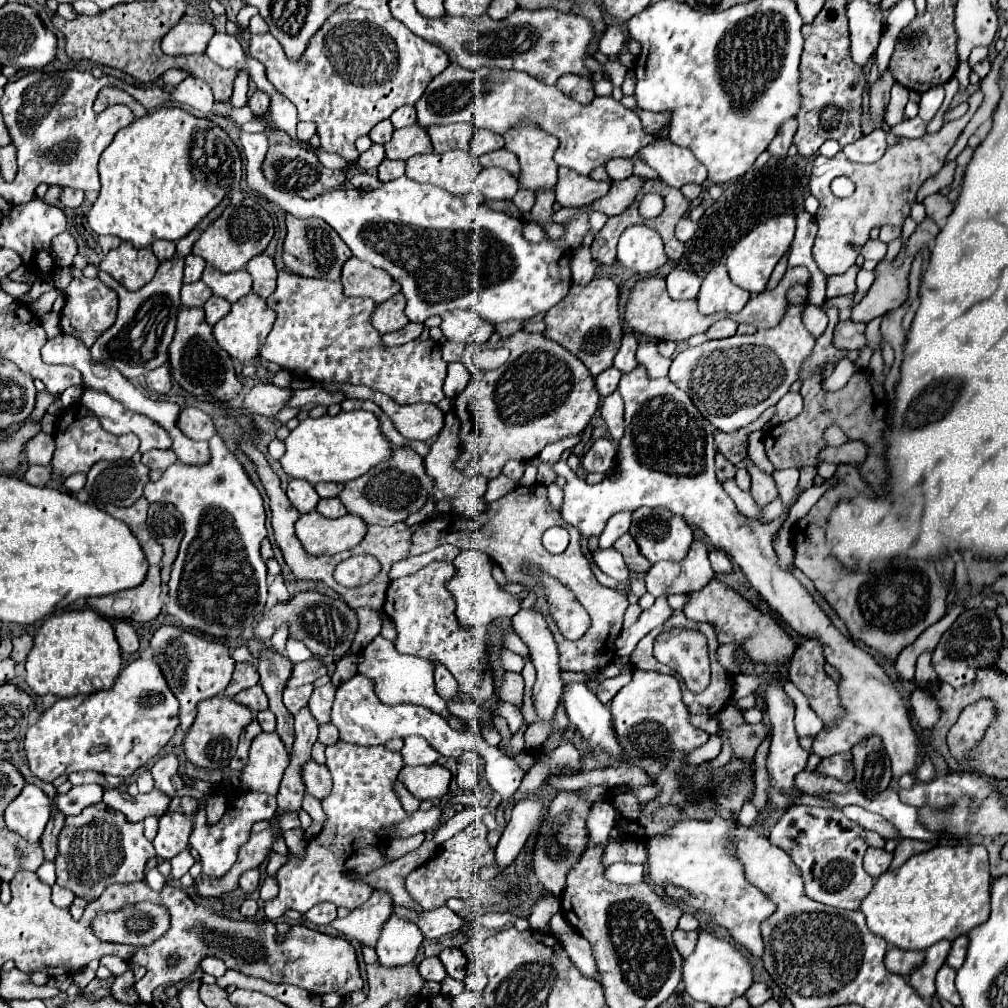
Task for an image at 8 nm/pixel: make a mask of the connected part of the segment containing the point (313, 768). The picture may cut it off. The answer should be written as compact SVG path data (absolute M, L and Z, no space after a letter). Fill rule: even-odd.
M310 758L302 766L302 780L306 786L306 792L322 800L330 792L330 772L326 764L318 764L314 758Z

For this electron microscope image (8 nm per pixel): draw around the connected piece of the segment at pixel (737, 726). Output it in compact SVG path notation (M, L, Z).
M728 704L720 714L718 714L718 726L728 734L732 752L744 760L752 762L756 748L762 744L762 740L768 734L768 728L758 722L758 724L746 724L740 710L736 710L732 704Z

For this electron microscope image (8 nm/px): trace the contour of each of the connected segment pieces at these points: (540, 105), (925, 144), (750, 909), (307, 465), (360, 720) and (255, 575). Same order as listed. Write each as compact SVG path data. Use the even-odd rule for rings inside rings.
M450 64L428 84L424 96L416 102L418 124L428 128L434 124L468 122L474 128L488 128L504 134L522 120L530 120L538 124L540 130L560 140L554 162L584 176L588 176L594 168L610 162L612 158L632 158L636 150L654 140L644 132L638 114L616 102L612 96L596 96L592 104L582 106L560 92L556 86L548 86L538 80L538 94L534 94L530 92L530 84L532 78L528 78L528 74L522 74L520 80L518 72L514 70L488 66L480 70L466 70L458 64Z
M978 88L968 98L970 108L962 118L944 124L940 128L940 132L936 132L936 134L924 134L914 140L900 138L898 144L888 146L886 154L874 164L856 164L856 162L848 160L844 156L844 152L838 152L834 158L816 156L816 160L812 164L810 182L808 182L810 194L820 202L820 208L816 212L818 234L816 234L812 254L814 254L818 268L826 276L842 274L850 266L854 266L862 246L868 240L868 232L872 228L876 228L876 226L880 228L886 224L902 228L904 220L910 216L910 206L914 202L918 188L942 168L942 164L946 162L946 154L954 146L956 138L960 136L964 126L970 122L970 118L974 116L974 112L982 104L982 100L984 100L984 94ZM836 176L848 176L852 182L856 182L856 192L848 198L834 196L830 190L830 182Z
M714 818L712 822L680 822L668 836L650 838L648 846L648 876L656 890L662 894L662 884L670 882L690 892L686 900L694 910L702 910L714 918L718 926L724 926L736 942L748 948L754 956L762 956L764 946L760 938L760 922L774 914L776 906L752 886L742 870L742 862L734 856L732 840L734 820Z
M340 412L336 416L306 418L284 440L286 452L280 458L290 478L300 478L312 485L320 482L348 482L364 476L370 468L390 460L392 446L386 440L380 420L372 412Z
M356 674L348 682L340 684L336 690L336 698L332 704L332 722L340 730L340 740L348 744L374 746L386 744L392 738L408 738L412 734L426 738L442 756L456 756L460 750L474 750L476 736L472 732L456 732L448 726L446 718L440 718L432 710L416 704L396 704L388 706L378 700L374 692L374 680L366 678L366 674ZM450 744L454 744L454 752L450 752Z
M220 436L208 440L210 460L206 464L194 466L184 462L174 462L164 470L162 478L154 484L144 486L144 496L148 502L170 502L174 504L186 522L186 534L180 544L178 558L172 564L170 576L170 600L166 604L168 614L180 622L184 628L210 634L214 638L238 638L246 624L256 612L264 610L266 604L266 564L260 556L260 542L266 538L266 512L260 490L254 486L238 456L228 450Z

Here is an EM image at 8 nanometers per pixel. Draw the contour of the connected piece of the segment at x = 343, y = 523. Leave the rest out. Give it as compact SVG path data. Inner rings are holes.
M312 510L296 520L296 536L312 556L350 550L362 540L362 534L366 534L366 524L354 514L330 520Z

